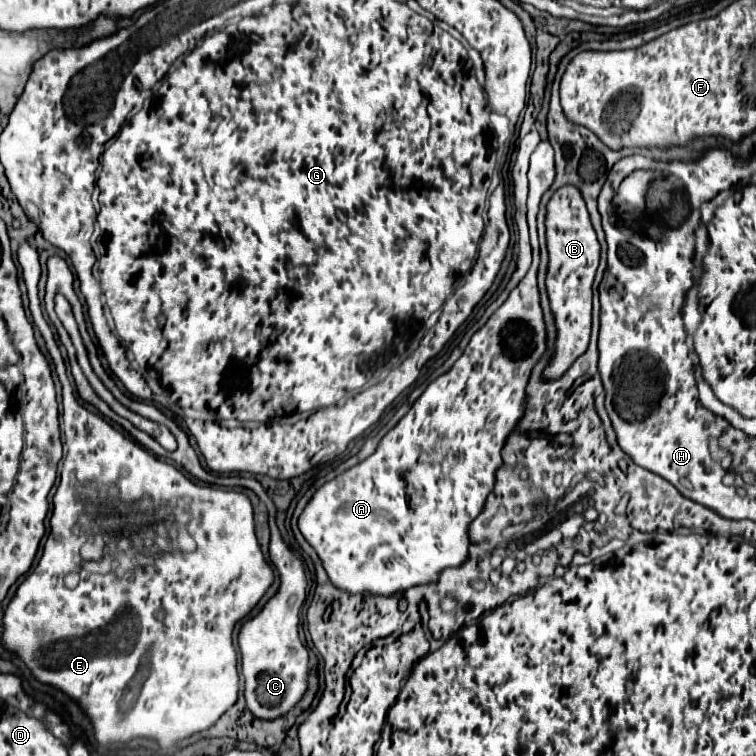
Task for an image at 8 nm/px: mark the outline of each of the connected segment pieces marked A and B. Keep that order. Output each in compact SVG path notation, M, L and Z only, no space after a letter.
M539 142L529 164L529 200L527 220L533 246L533 262L523 280L511 290L507 300L495 310L487 324L473 334L469 346L447 374L435 378L415 400L411 410L391 428L379 442L377 450L345 470L337 478L325 482L307 502L297 524L305 540L315 548L329 580L347 594L395 596L413 586L437 582L441 570L461 566L469 558L469 524L485 508L485 500L495 486L495 472L503 464L503 446L509 434L525 416L525 388L531 370L545 354L545 320L539 304L537 266L537 208L543 192L555 180L553 148Z
M575 186L559 188L547 204L547 292L557 324L557 348L551 366L545 368L547 378L559 378L567 366L587 350L591 334L591 284L599 264L599 242L589 220L585 202Z

